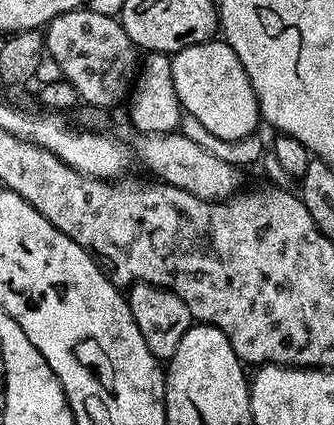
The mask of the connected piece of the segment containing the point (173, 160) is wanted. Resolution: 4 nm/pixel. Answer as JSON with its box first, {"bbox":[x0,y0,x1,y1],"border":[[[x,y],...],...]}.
{"bbox":[133,132,240,202],"border":[[[180,132],[170,134],[140,134],[136,133],[133,154],[152,170],[154,177],[160,182],[167,182],[173,188],[181,188],[189,192],[189,196],[197,196],[201,200],[222,202],[238,193],[240,167],[226,163],[220,157],[213,156],[205,148],[195,144]]]}

